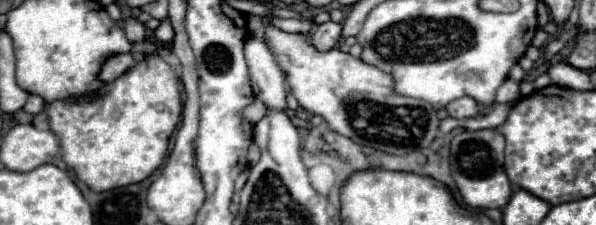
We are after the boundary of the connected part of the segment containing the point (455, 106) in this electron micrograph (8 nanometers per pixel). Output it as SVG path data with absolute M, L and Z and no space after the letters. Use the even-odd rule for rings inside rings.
M460 97L452 103L448 103L446 111L448 111L448 117L466 119L466 117L476 117L478 115L478 105L472 97Z

